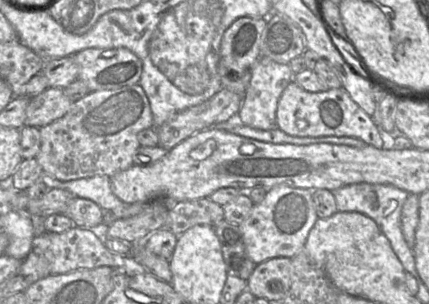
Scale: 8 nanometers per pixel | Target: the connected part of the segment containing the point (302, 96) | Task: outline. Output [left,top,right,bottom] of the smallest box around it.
[276,81,384,149]

